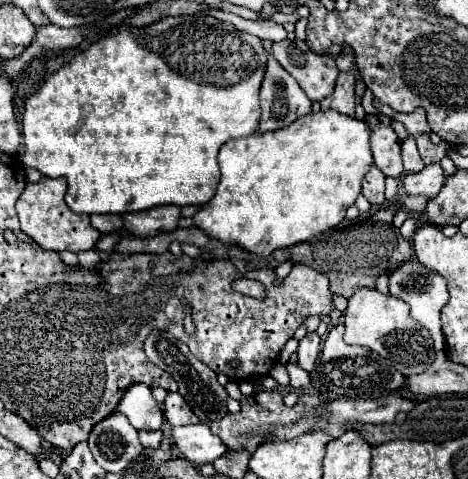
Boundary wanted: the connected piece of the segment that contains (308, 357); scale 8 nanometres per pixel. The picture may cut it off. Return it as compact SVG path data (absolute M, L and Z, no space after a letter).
M308 332L300 344L298 344L298 364L304 368L304 370L312 370L314 364L316 364L316 358L320 354L320 342L322 338L316 334L316 332Z

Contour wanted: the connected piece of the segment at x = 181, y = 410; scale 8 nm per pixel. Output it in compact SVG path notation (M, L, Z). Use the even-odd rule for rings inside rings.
M168 392L164 400L164 416L166 420L176 426L176 424L196 424L198 418L190 410L190 406L184 402L184 398L178 392Z

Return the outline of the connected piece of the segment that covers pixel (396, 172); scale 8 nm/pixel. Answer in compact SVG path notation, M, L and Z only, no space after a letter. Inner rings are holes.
M384 124L372 128L372 138L370 138L372 154L374 154L374 164L392 178L400 178L404 174L402 168L402 158L400 158L400 140L396 132Z

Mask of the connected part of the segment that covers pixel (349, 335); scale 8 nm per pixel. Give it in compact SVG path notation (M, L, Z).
M360 288L348 300L342 322L346 326L344 342L374 350L382 358L390 360L392 366L406 378L424 372L434 360L434 342L430 332L410 318L408 304L404 304L400 298L394 298L390 294L384 296L378 290Z

